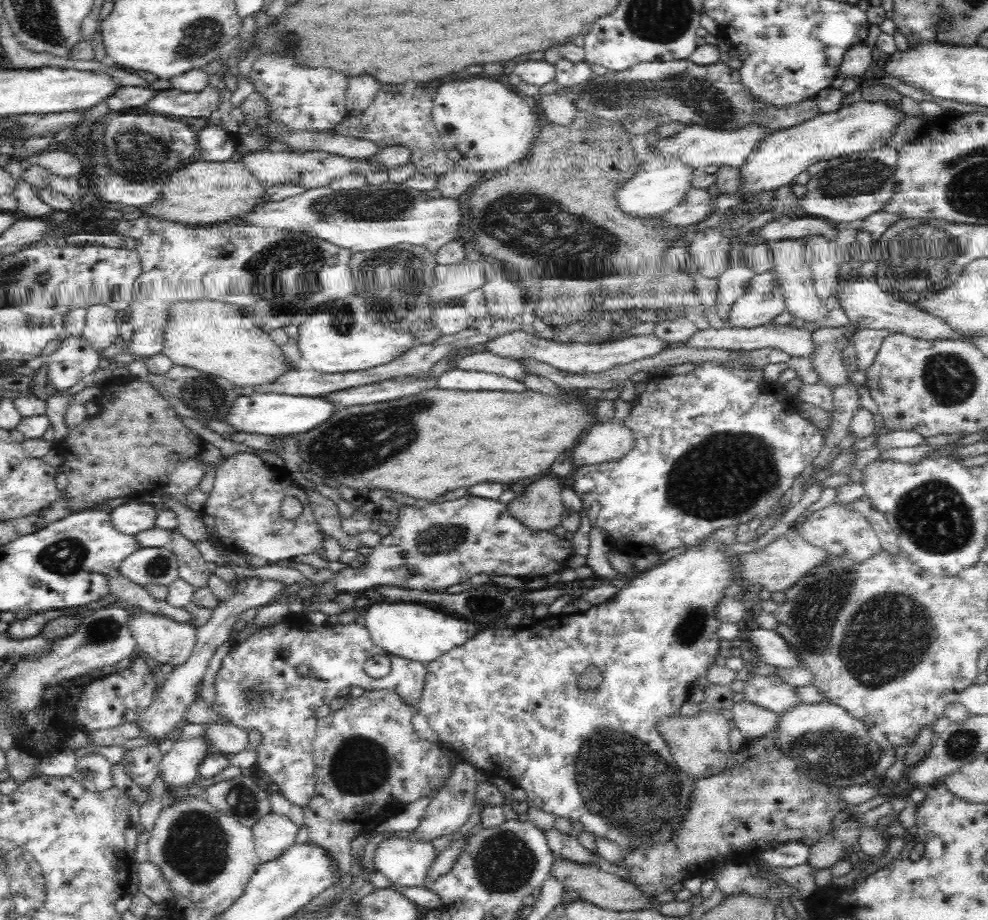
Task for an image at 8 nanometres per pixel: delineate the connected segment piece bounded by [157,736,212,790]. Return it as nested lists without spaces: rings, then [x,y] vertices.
[[[203,736],[188,741],[176,740],[170,752],[162,756],[157,777],[164,782],[164,788],[166,788],[166,790],[176,786],[187,785],[188,782],[192,782],[192,780],[198,776],[198,764],[200,764],[200,762],[204,760],[204,756],[208,756],[210,752],[212,752],[212,750]]]

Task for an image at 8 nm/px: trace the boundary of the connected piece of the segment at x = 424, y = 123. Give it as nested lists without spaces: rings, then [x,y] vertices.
[[[413,85],[398,93],[379,90],[366,110],[357,117],[344,118],[333,130],[342,136],[368,141],[378,149],[388,146],[406,148],[410,151],[410,162],[416,167],[416,172],[442,176],[454,170],[456,165],[448,157],[439,132],[431,121],[433,95],[432,89]]]

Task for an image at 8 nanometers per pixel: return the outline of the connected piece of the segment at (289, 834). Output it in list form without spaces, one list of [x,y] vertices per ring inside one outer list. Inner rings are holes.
[[[272,812],[257,818],[249,829],[262,862],[278,858],[289,846],[294,845],[299,830],[288,817]]]

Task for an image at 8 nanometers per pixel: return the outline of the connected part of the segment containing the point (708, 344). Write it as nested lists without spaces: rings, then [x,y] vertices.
[[[770,323],[754,327],[754,328],[730,328],[722,327],[716,329],[709,327],[708,329],[696,331],[690,338],[681,342],[681,346],[687,348],[704,348],[704,349],[724,349],[731,351],[754,351],[764,348],[780,349],[788,355],[788,358],[793,356],[810,356],[813,344],[810,340],[810,328],[796,328],[795,326],[789,327],[788,325],[781,325],[774,327]]]

